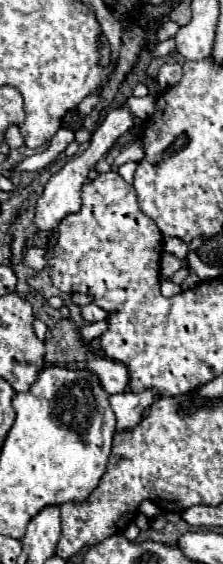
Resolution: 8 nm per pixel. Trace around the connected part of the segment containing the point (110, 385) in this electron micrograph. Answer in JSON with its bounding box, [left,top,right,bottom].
[66,358,128,394]

